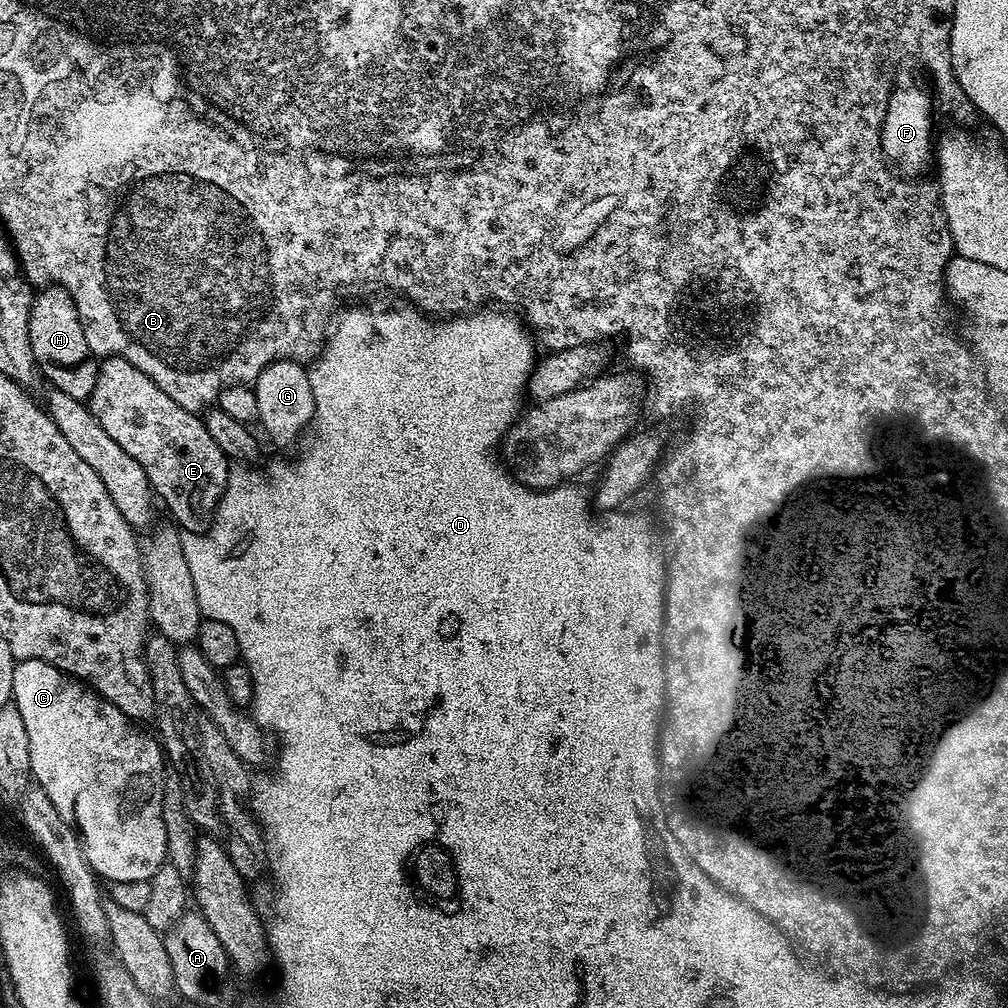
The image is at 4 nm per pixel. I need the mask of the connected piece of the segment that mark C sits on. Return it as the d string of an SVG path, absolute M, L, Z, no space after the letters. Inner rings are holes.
M21 660L13 670L13 688L11 703L16 705L18 714L22 714L22 722L26 725L26 735L30 738L30 773L31 779L54 802L59 812L70 814L74 821L74 827L79 835L81 844L84 845L84 856L89 866L101 881L108 880L112 884L118 882L142 882L150 881L156 871L162 867L168 859L166 850L166 822L162 822L162 798L164 797L164 774L166 771L166 756L162 751L162 744L155 735L147 736L139 723L133 722L129 716L122 714L111 702L97 696L91 688L81 681L71 677L66 672L60 672L52 664L41 660Z

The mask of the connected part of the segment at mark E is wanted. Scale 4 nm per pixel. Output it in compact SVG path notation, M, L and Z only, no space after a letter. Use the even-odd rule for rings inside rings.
M111 356L105 359L99 365L96 373L96 381L94 382L94 390L90 397L90 407L92 416L98 420L102 426L102 430L106 430L106 434L110 434L110 438L114 438L114 442L118 442L118 446L122 446L122 450L126 450L126 454L130 454L130 458L134 458L134 462L138 462L138 466L142 466L148 475L148 484L152 488L153 493L162 503L168 507L168 512L177 520L175 523L179 525L184 532L194 532L203 534L212 527L212 520L216 517L216 507L220 505L220 500L224 497L226 490L226 482L230 471L230 461L224 455L224 451L218 446L218 442L214 442L214 438L210 438L210 430L206 430L203 419L197 413L187 412L182 406L178 406L178 402L174 402L165 392L154 383L146 374L142 374L142 370L138 370L130 362L121 359L120 356Z

